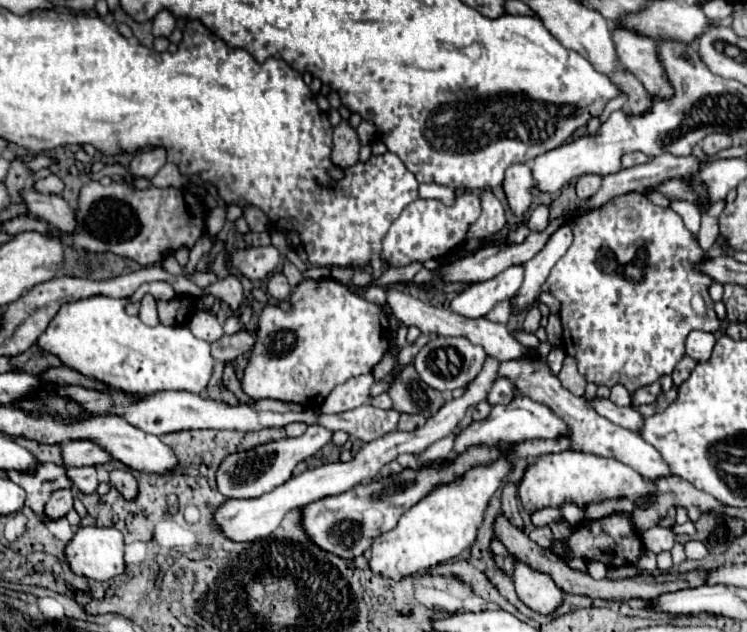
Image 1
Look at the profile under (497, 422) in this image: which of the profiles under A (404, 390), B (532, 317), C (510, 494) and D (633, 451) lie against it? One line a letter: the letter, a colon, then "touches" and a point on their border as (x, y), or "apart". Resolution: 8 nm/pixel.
A: apart
B: apart
C: apart
D: touches (549, 407)

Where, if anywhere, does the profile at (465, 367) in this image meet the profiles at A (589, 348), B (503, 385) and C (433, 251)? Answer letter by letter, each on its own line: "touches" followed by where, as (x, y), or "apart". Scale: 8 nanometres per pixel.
A: apart
B: apart
C: apart

